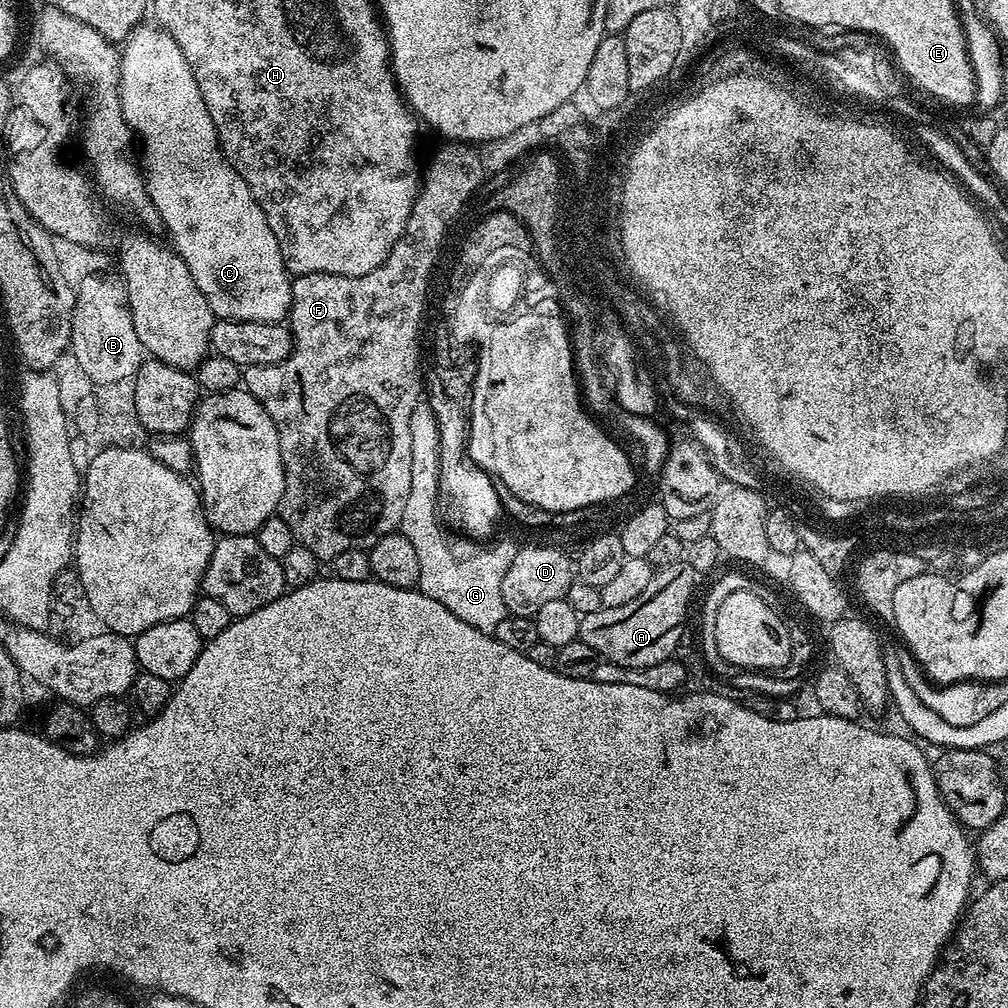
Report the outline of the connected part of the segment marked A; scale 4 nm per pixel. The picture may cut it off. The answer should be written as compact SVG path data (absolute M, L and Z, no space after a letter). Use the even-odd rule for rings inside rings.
M681 562L659 569L654 580L655 587L634 598L634 602L626 602L626 606L602 606L594 610L594 614L580 617L578 638L596 651L601 661L627 668L645 668L675 653L672 651L680 644L679 628L688 616L698 574L687 562Z

